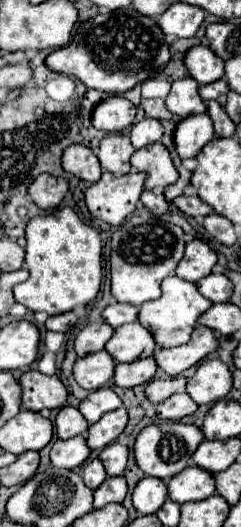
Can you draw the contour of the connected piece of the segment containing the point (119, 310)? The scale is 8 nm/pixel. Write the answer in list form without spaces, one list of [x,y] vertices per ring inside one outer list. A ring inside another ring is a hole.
[[[114,302],[114,304],[110,304],[110,306],[102,312],[102,318],[104,318],[104,322],[110,324],[112,328],[118,328],[118,326],[122,326],[122,324],[136,322],[136,318],[138,318],[138,306]]]

